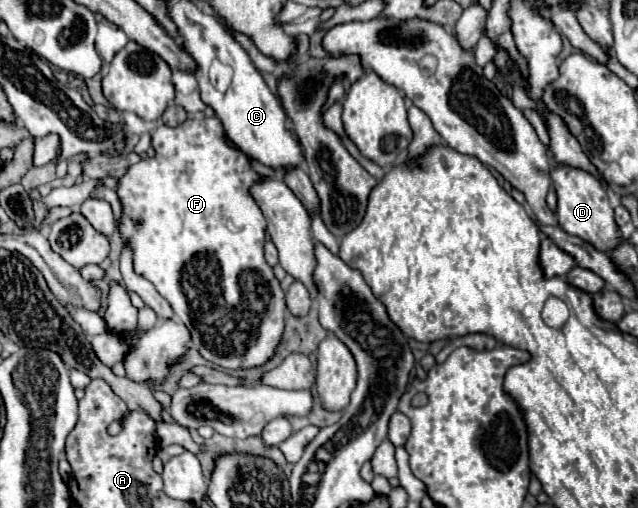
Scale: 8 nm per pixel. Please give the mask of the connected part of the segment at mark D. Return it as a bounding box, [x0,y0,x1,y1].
[551,164,621,252]

